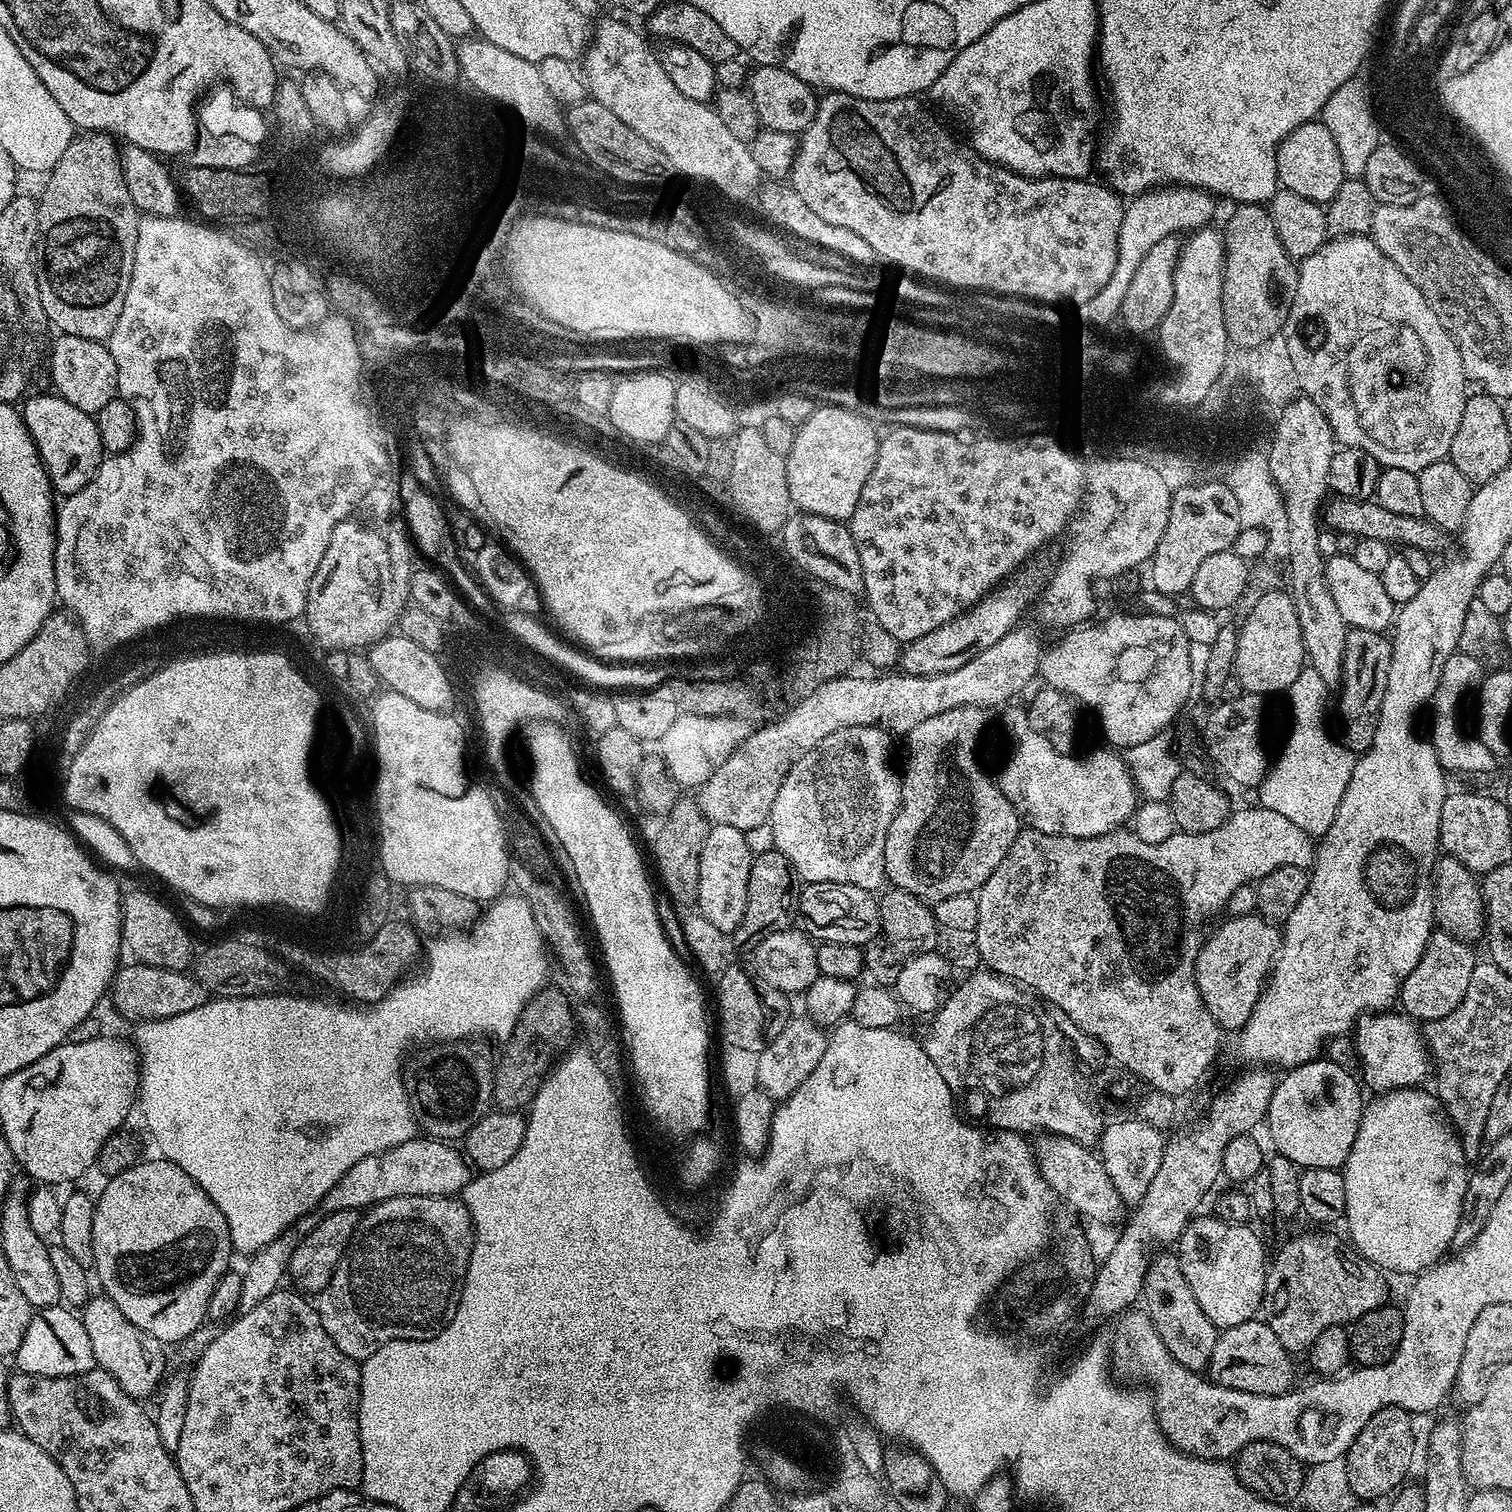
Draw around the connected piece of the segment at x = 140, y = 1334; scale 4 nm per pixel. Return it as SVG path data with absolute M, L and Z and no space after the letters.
M103 1294L93 1295L89 1299L82 1309L82 1319L86 1326L86 1335L90 1338L90 1350L94 1350L94 1358L101 1370L108 1372L114 1378L114 1382L118 1382L118 1386L122 1386L122 1390L126 1390L126 1394L130 1394L134 1399L144 1402L147 1401L147 1396L155 1397L166 1376L166 1371L164 1372L165 1349L160 1340L146 1334L146 1330L138 1330L138 1326L134 1326L134 1322L130 1322L126 1314L118 1310L116 1303Z

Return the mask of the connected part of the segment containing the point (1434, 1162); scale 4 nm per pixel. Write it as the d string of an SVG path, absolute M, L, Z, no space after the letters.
M1397 1088L1394 1091L1381 1093L1374 1102L1369 1101L1364 1108L1362 1122L1359 1123L1358 1134L1355 1135L1354 1145L1352 1145L1350 1154L1342 1169L1344 1181L1346 1182L1346 1210L1344 1211L1344 1224L1348 1226L1348 1232L1353 1244L1356 1246L1355 1251L1368 1263L1375 1265L1381 1271L1396 1272L1398 1274L1410 1274L1416 1276L1422 1272L1428 1271L1429 1268L1435 1267L1451 1249L1454 1232L1460 1220L1460 1212L1463 1204L1464 1194L1466 1192L1470 1168L1465 1158L1464 1148L1461 1145L1460 1137L1452 1127L1452 1121L1449 1119L1444 1105L1438 1096L1426 1089L1414 1088Z

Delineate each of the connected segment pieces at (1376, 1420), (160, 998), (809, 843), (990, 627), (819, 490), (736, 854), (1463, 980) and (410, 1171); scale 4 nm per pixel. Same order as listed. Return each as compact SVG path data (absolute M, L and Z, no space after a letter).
M1383 1408L1370 1418L1370 1422L1366 1422L1366 1426L1362 1426L1346 1457L1350 1490L1357 1501L1376 1502L1379 1496L1391 1497L1409 1479L1412 1451L1416 1448L1412 1420L1413 1413L1404 1408Z
M139 962L129 963L129 968L121 967L110 985L112 1004L131 1022L161 1020L174 1018L174 1014L186 1014L186 1010L198 1010L205 1004L210 993L195 975L188 972L162 970L158 966L150 966Z
M874 725L850 726L830 734L812 752L806 753L799 762L786 774L782 787L778 789L778 798L774 798L770 823L774 830L775 851L786 854L792 863L792 871L797 877L801 876L804 884L849 884L862 886L870 893L875 893L876 888L883 889L886 884L884 874L884 851L886 850L886 834L890 830L890 822L900 805L901 773L892 765L892 740L893 737L882 728Z
M1025 567L1004 581L999 588L992 589L983 596L974 607L950 622L938 626L938 630L930 630L922 638L905 643L899 657L899 667L905 673L916 676L934 676L946 674L965 666L975 655L981 654L998 642L1000 638L1021 623L1024 611L1037 603L1046 583L1046 572L1040 568Z
M825 404L817 406L814 414L795 429L793 448L786 457L786 474L790 498L799 511L851 521L862 486L866 486L866 478L870 478L878 454L878 432L872 428L875 428L873 421L862 418L857 412Z
M712 824L698 862L695 907L699 915L706 918L706 922L729 934L735 933L746 914L746 886L750 882L750 866L754 854L750 846L746 846L744 834L734 826Z
M1433 931L1418 966L1414 966L1414 970L1410 970L1410 978L1406 978L1406 982L1402 982L1398 1004L1403 1015L1411 1016L1417 1022L1427 1022L1446 1018L1446 1014L1453 1012L1462 1002L1462 998L1466 998L1466 986L1470 986L1470 974L1474 974L1478 963L1478 957L1472 953L1472 948L1473 945L1469 941L1454 938L1449 932Z
M417 1136L410 1142L392 1147L389 1151L368 1155L361 1162L356 1162L335 1184L334 1189L326 1194L320 1207L321 1211L325 1215L346 1209L361 1211L394 1197L455 1197L463 1193L465 1186L472 1179L472 1168L463 1153L453 1148L453 1145L445 1141Z

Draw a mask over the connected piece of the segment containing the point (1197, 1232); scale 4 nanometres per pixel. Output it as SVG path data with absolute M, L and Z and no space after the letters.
M1211 1214L1189 1219L1178 1241L1182 1274L1198 1298L1198 1306L1216 1329L1257 1319L1264 1303L1266 1256L1258 1233L1248 1224L1227 1224Z

